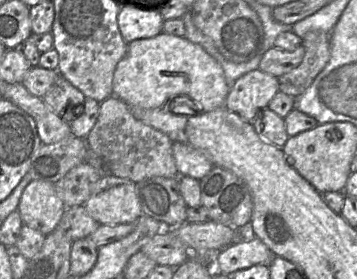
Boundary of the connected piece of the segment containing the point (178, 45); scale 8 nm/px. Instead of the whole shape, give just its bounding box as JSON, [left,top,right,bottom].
[113,31,230,116]

